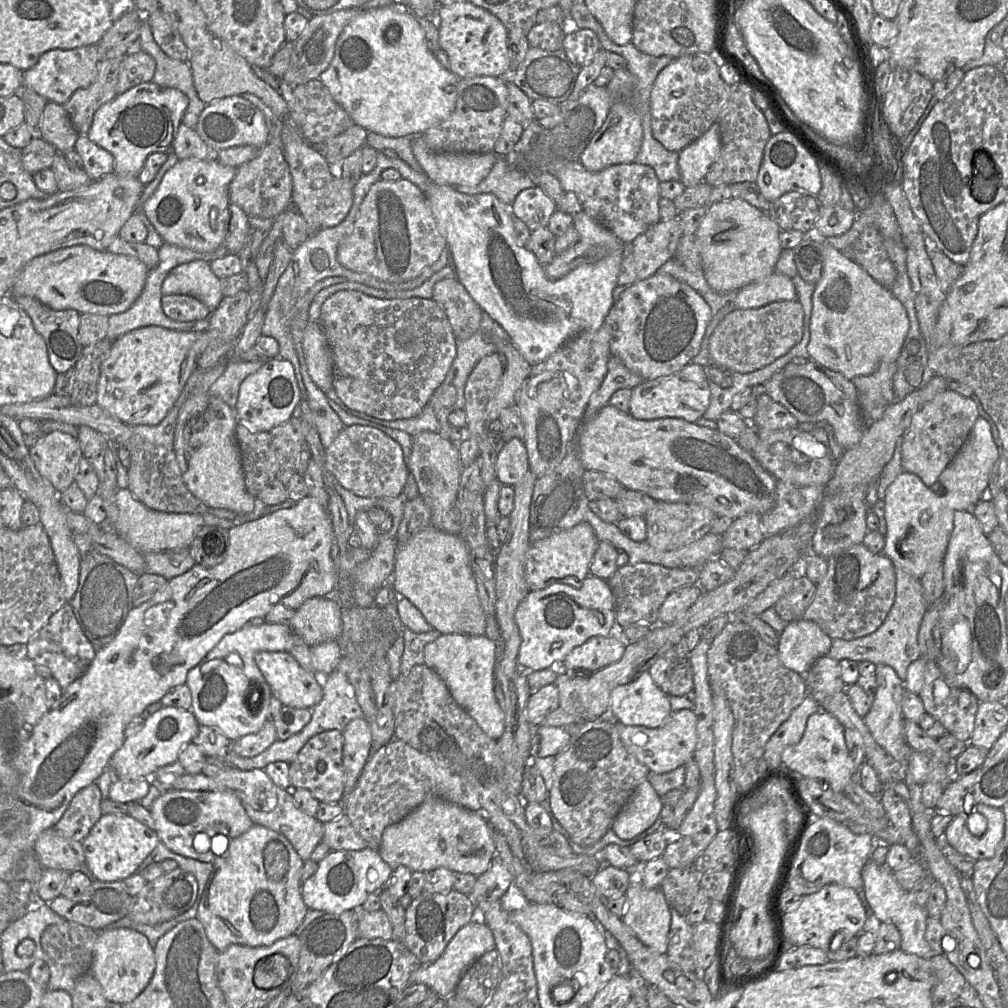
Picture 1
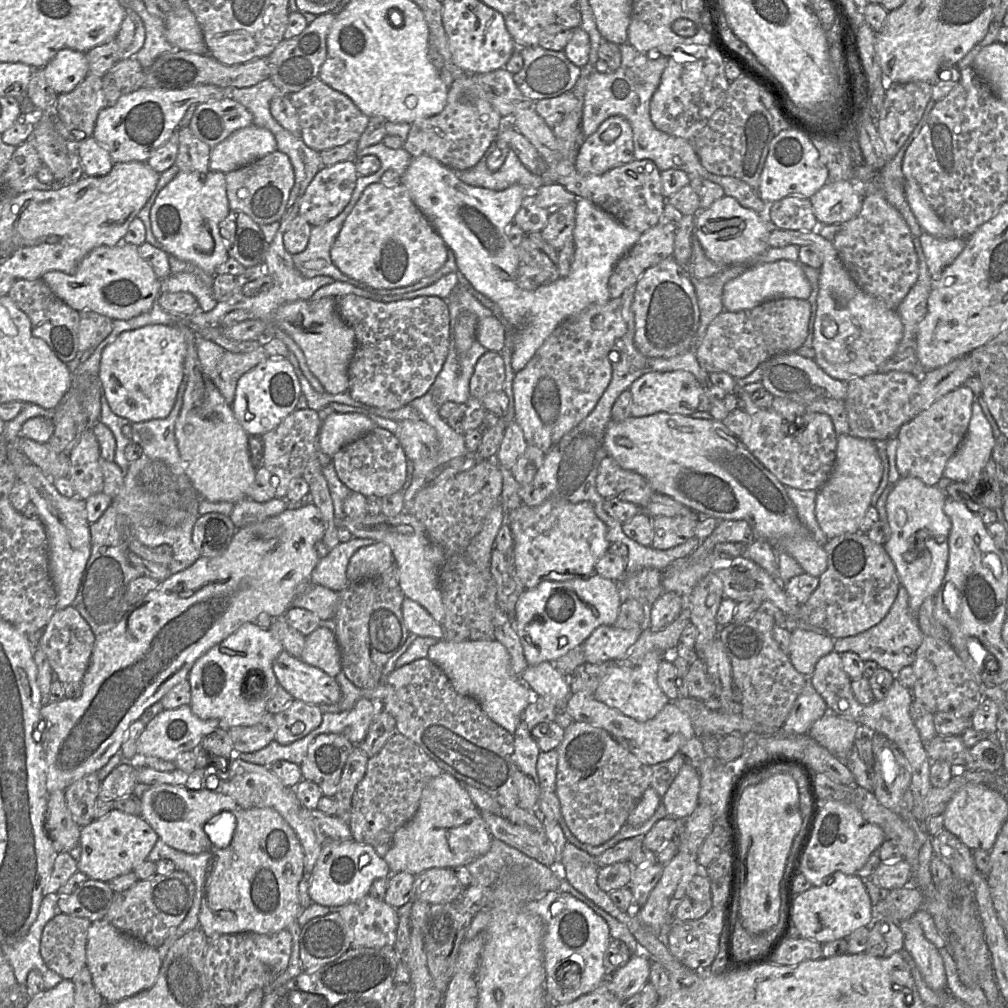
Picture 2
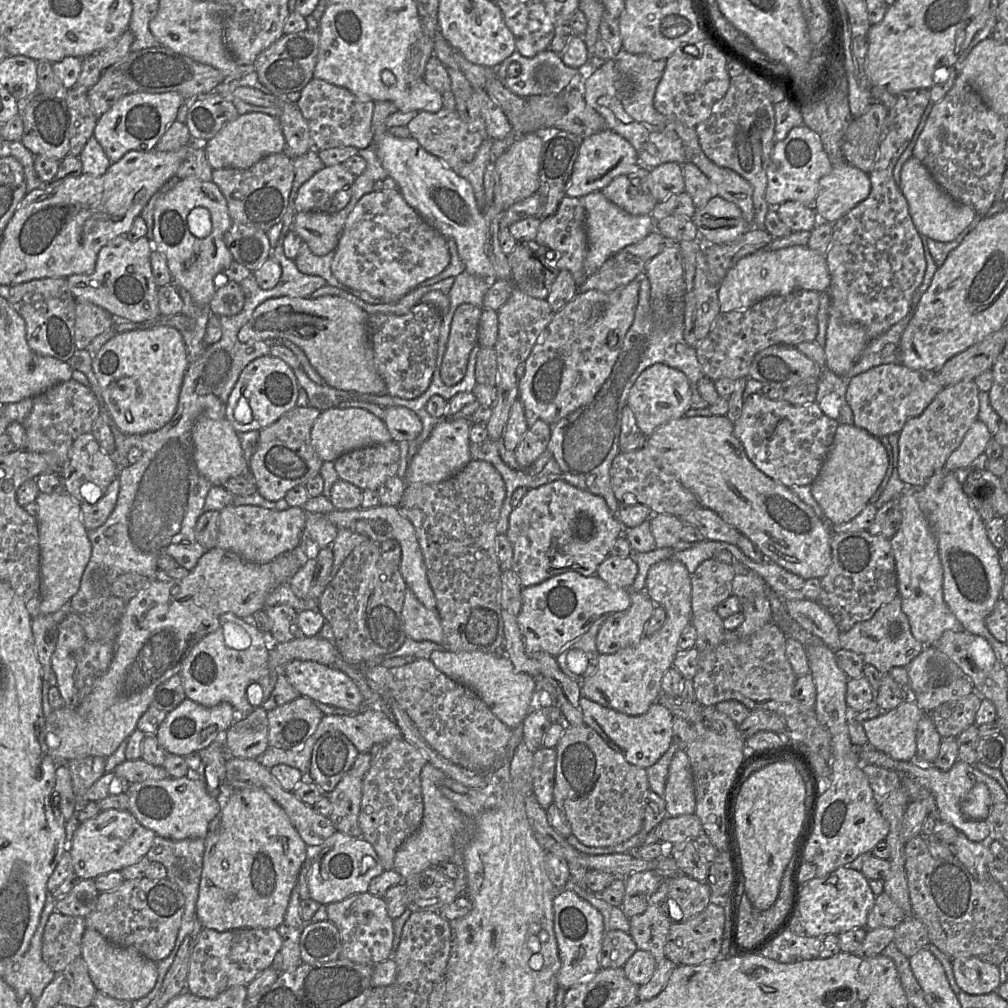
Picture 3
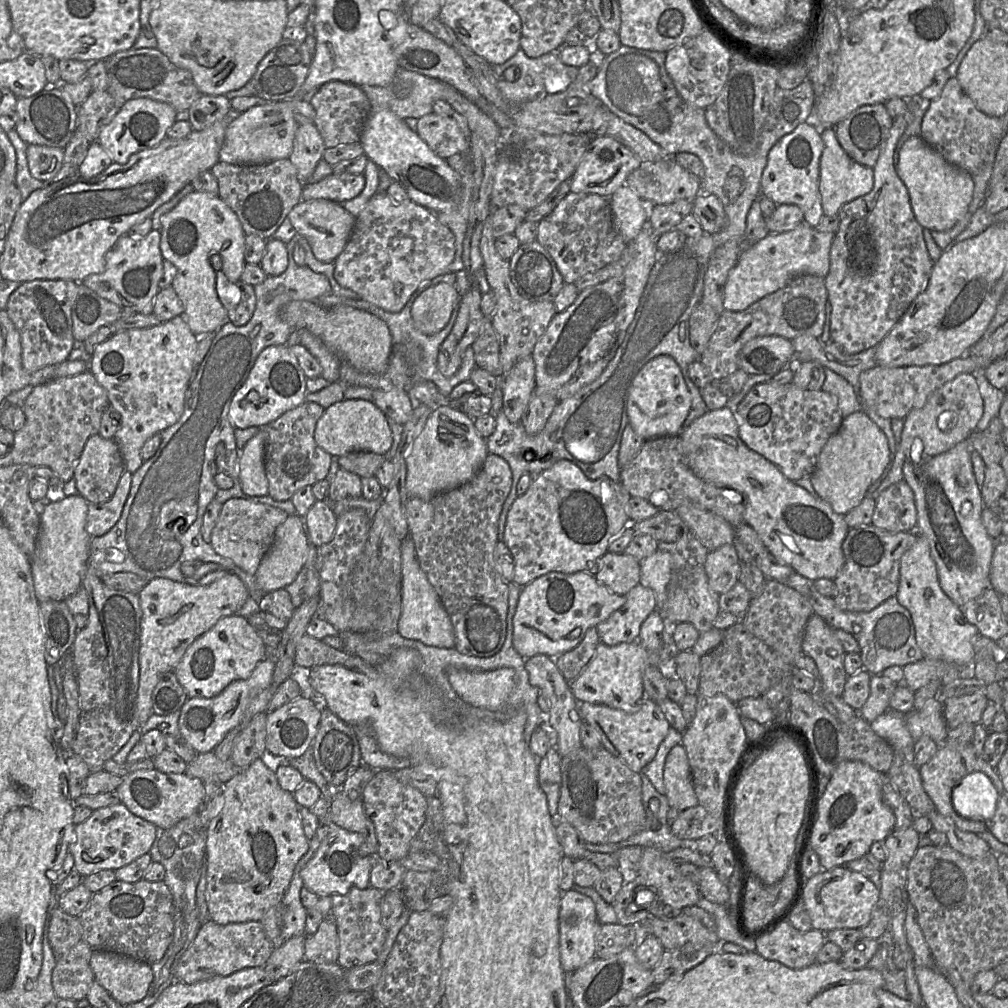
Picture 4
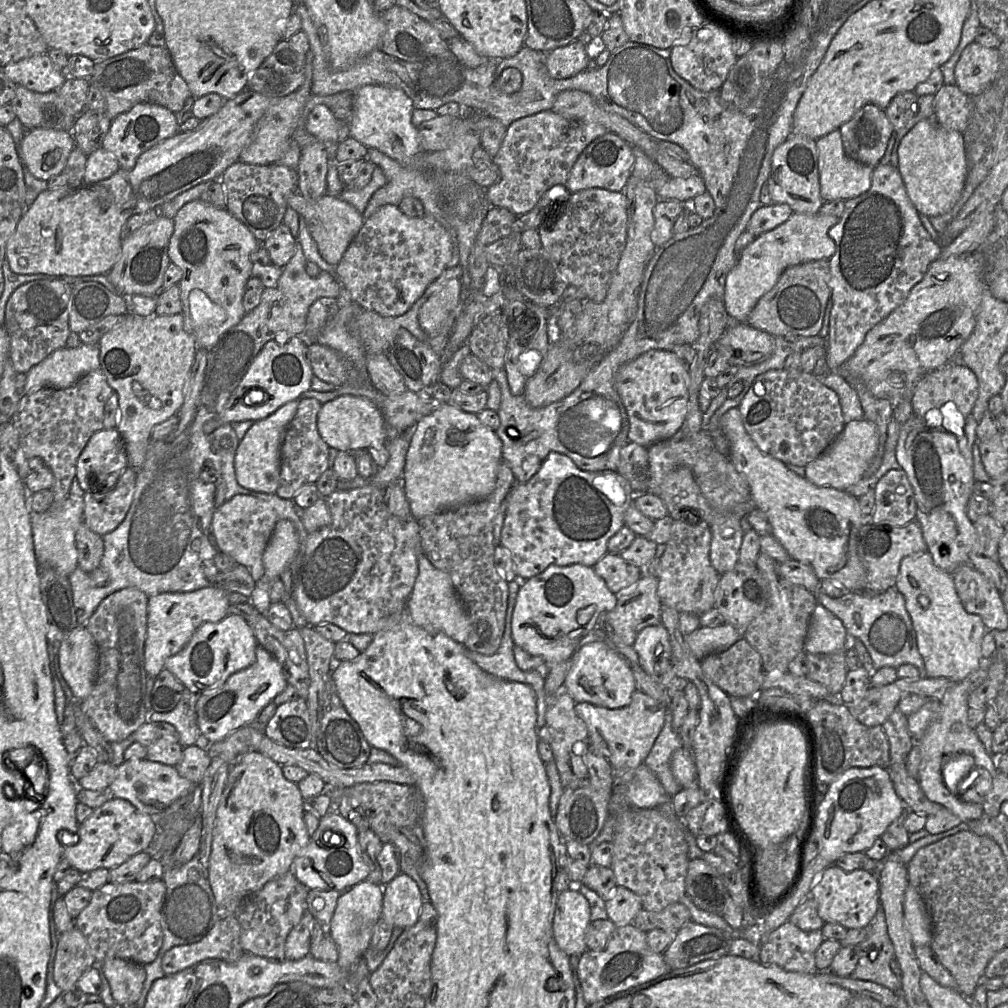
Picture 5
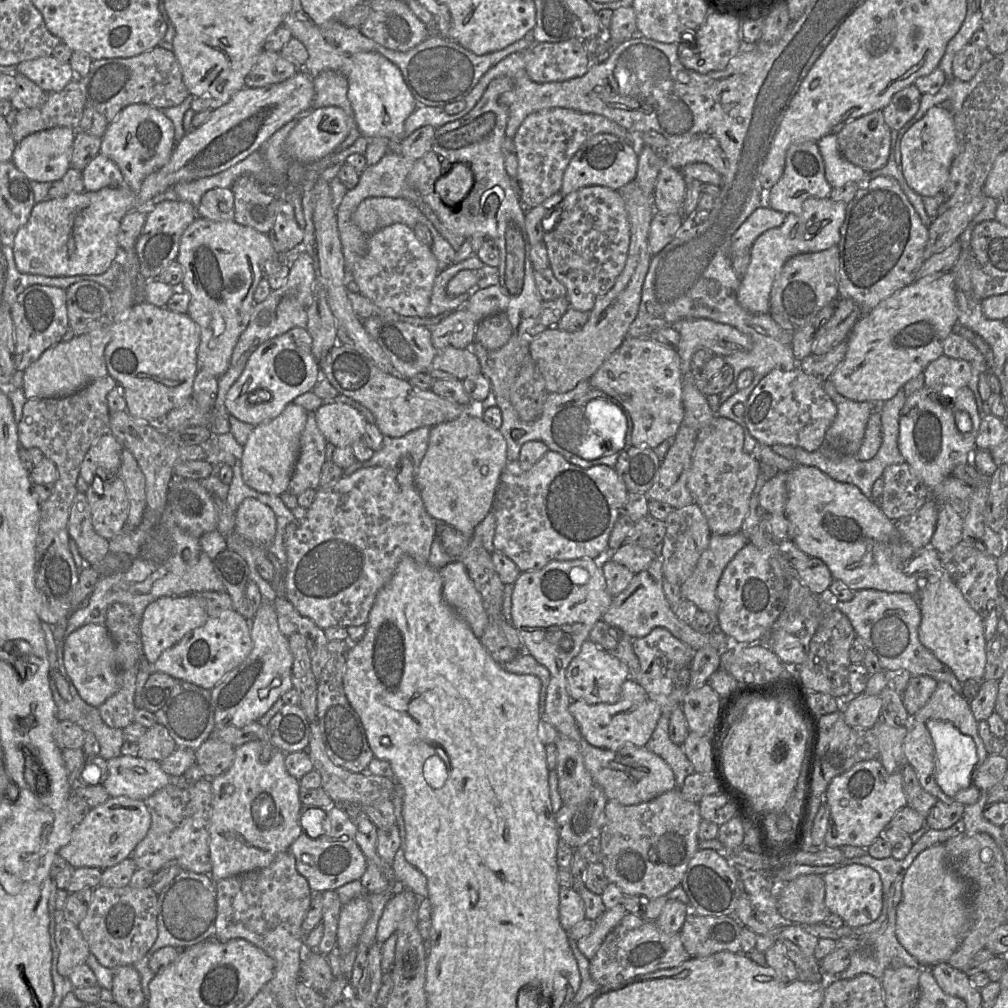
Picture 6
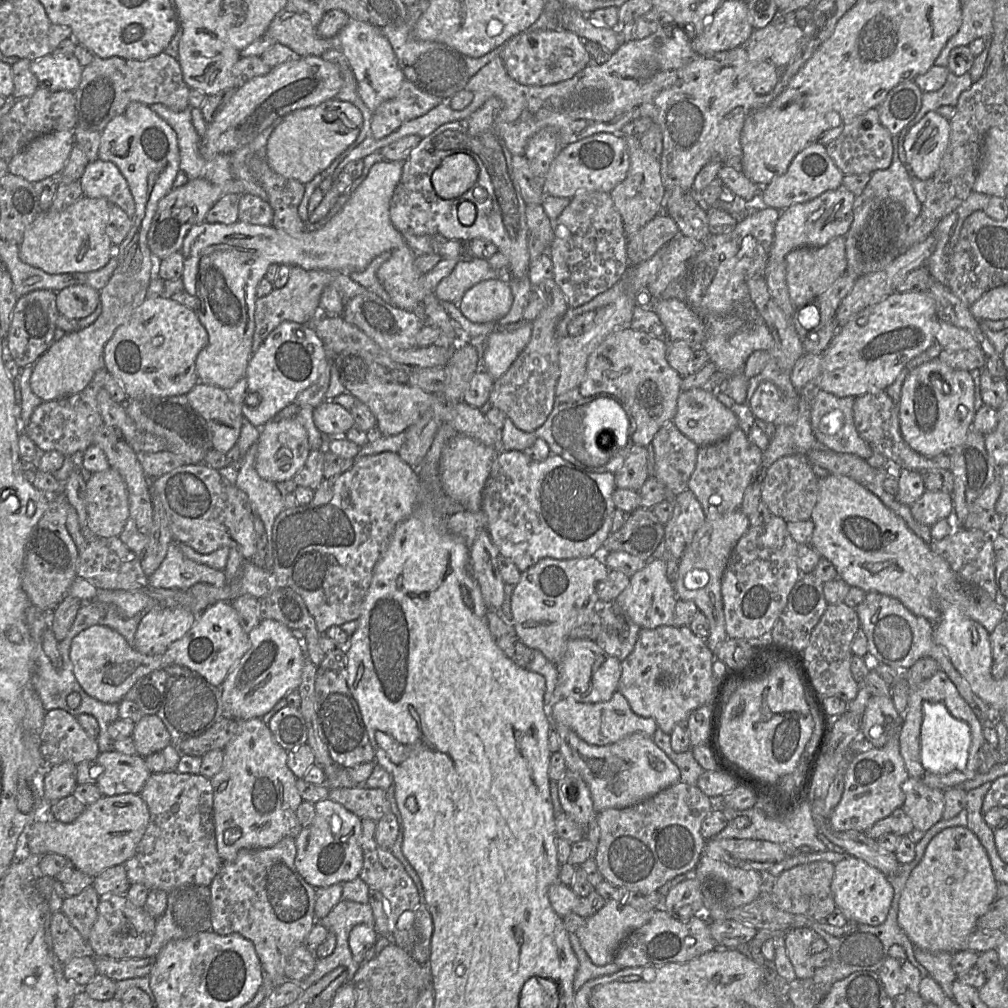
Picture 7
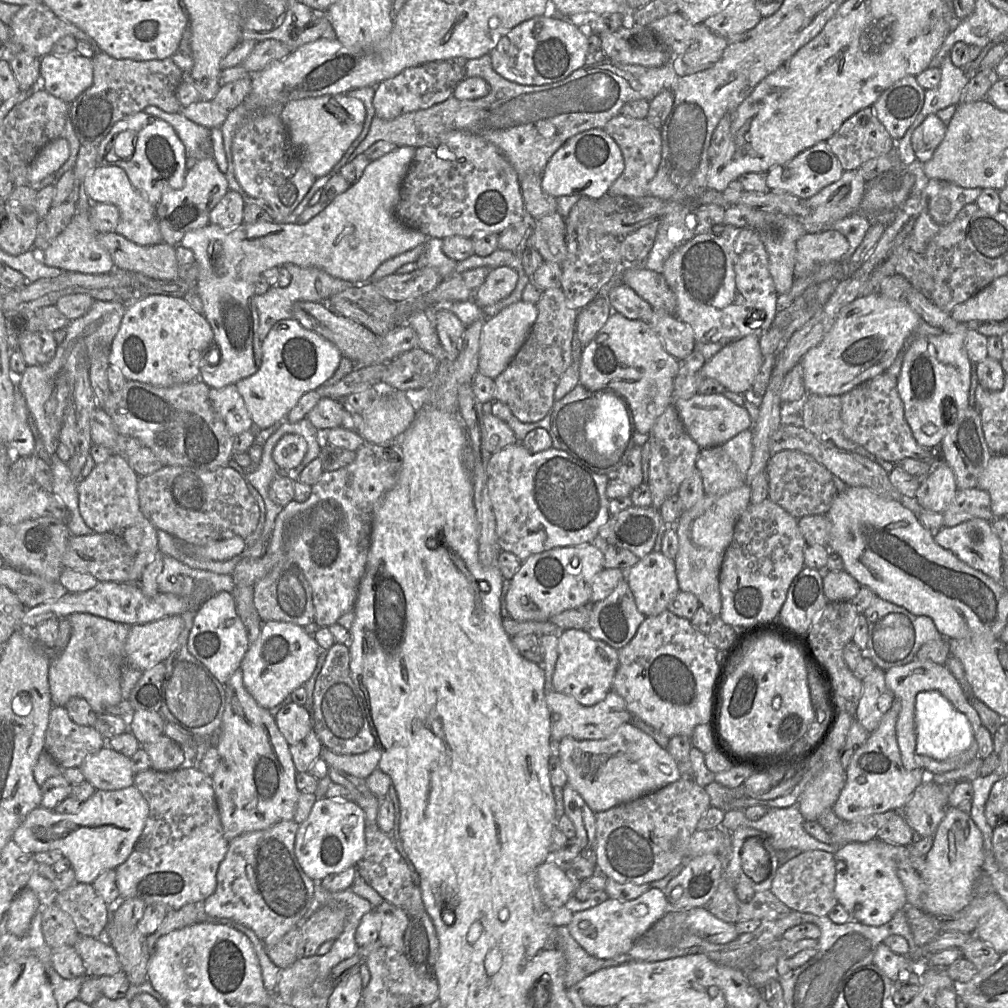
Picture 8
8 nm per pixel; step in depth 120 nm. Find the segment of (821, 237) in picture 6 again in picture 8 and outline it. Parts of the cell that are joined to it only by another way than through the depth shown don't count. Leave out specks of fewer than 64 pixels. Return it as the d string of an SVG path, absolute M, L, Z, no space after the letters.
M845 170L842 177L804 200L806 213L796 218L806 233L830 229L836 221L858 212L866 182L859 170Z

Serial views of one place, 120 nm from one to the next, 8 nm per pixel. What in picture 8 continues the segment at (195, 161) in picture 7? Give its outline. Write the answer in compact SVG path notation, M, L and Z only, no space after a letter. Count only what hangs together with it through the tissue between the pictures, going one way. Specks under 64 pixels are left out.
M147 106L143 112L167 122L182 141L187 158L200 160L211 156L209 129L179 113L167 113L156 106Z

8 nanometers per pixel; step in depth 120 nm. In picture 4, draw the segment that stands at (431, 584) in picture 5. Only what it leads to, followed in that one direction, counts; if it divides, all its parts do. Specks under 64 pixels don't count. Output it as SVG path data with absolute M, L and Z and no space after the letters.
M408 534L401 545L402 556L402 609L398 632L405 638L418 640L426 645L455 647L455 633L451 619L441 599L429 582L417 558L415 542Z

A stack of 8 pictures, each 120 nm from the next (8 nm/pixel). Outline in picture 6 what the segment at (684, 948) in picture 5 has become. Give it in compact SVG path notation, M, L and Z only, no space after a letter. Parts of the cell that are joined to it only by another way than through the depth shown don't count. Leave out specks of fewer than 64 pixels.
M689 914L679 934L690 957L703 958L721 951L741 952L742 927L735 916Z

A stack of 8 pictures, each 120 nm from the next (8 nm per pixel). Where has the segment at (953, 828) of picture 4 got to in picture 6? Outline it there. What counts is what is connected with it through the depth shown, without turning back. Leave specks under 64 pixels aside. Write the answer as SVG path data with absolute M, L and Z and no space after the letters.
M878 720L872 727L877 739L879 761L885 770L892 774L904 766L903 743L907 726L890 726Z

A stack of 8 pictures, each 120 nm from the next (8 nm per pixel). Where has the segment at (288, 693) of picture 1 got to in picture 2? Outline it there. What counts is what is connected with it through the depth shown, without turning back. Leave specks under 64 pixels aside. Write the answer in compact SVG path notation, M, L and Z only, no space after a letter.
M282 651L273 662L278 683L293 697L308 704L335 704L341 699L336 678Z

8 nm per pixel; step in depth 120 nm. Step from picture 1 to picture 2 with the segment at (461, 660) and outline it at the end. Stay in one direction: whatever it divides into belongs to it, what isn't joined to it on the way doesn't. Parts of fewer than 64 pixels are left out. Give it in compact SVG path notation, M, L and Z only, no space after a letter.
M440 639L429 648L428 658L446 674L457 693L476 699L492 721L514 735L523 713L532 702L534 695L522 681L521 676L513 672L508 651L499 641L493 639L453 642Z

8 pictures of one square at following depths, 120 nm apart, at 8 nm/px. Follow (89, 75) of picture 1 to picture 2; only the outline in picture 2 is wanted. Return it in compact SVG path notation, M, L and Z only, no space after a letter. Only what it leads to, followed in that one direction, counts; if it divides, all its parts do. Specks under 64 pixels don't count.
M65 48L43 67L48 85L57 93L73 91L89 74L86 53Z

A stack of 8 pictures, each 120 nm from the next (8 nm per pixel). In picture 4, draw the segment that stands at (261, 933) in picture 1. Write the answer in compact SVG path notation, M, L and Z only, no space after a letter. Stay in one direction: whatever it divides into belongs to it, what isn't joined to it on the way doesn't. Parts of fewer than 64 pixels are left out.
M268 756L256 759L248 767L242 769L230 781L224 784L224 806L221 812L211 820L206 829L206 866L207 866L207 888L206 888L206 902L210 920L218 924L240 923L248 921L260 921L266 912L273 906L282 902L289 884L292 880L294 869L299 860L309 850L309 841L306 837L302 825L302 820L299 812L299 805L297 804L293 793L285 791L278 783L274 760L272 761Z

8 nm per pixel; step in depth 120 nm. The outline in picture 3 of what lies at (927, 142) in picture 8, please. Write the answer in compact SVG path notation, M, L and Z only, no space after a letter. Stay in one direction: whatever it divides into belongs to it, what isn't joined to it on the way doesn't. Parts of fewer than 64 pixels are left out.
M911 156L900 172L900 188L909 206L912 221L920 233L939 242L951 242L974 220L975 210L955 202L933 179L928 169Z

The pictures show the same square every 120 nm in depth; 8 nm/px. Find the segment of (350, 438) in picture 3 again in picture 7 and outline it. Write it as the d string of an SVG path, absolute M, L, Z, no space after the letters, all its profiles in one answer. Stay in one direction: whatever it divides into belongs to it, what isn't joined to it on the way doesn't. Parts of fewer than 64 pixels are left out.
M329 400L314 408L313 420L318 430L330 437L346 436L346 432L355 425L349 410Z

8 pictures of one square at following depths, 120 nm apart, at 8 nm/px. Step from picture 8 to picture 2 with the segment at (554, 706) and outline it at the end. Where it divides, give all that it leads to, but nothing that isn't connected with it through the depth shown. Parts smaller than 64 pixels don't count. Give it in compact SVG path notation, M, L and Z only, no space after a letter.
M583 693L571 694L563 710L574 721L585 722L605 730L622 747L649 766L671 759L689 739L696 736L689 716L672 701L654 718L645 722L638 722Z

